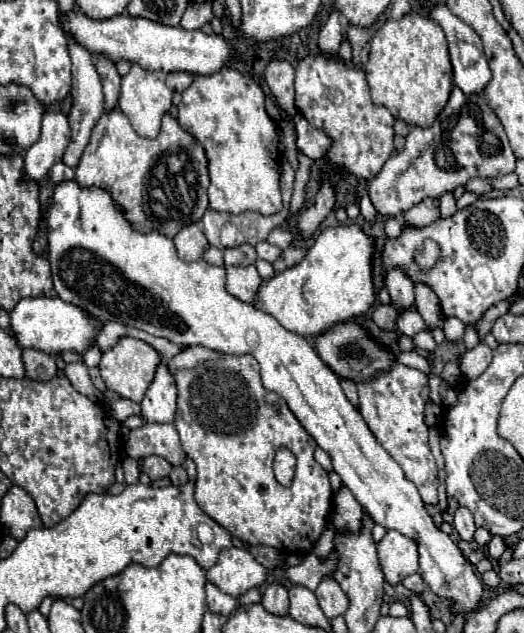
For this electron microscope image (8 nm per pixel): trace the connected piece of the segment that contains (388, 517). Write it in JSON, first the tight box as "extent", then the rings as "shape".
{"extent":[48,180,484,614],"shape":[[[74,180],[58,184],[54,192],[54,204],[50,204],[50,256],[48,260],[52,266],[52,278],[54,278],[58,296],[66,302],[78,304],[80,308],[86,308],[86,312],[90,312],[92,316],[98,316],[98,320],[102,322],[120,322],[124,326],[134,326],[154,336],[168,338],[178,346],[202,344],[222,354],[254,356],[260,364],[264,388],[280,394],[288,402],[298,422],[316,440],[316,444],[330,454],[334,472],[338,472],[344,486],[360,502],[366,516],[374,520],[376,524],[384,526],[386,530],[398,530],[400,534],[416,540],[418,554],[420,554],[420,560],[418,560],[420,574],[424,582],[430,586],[430,590],[436,596],[450,600],[452,614],[468,614],[480,606],[480,600],[484,594],[484,584],[480,580],[480,574],[464,558],[462,550],[454,544],[454,540],[434,524],[432,516],[424,508],[424,502],[414,482],[410,482],[404,476],[402,468],[374,440],[374,434],[370,432],[370,428],[366,428],[366,422],[362,420],[360,412],[344,396],[338,376],[320,360],[320,356],[310,346],[308,338],[286,330],[274,316],[256,308],[254,304],[240,302],[236,296],[232,296],[226,290],[224,266],[212,266],[204,260],[196,260],[190,264],[182,262],[170,238],[158,232],[150,232],[146,236],[142,236],[140,232],[134,232],[130,224],[126,224],[126,218],[122,216],[122,212],[114,208],[114,202],[110,200],[108,192],[102,192],[100,188],[80,188]]]}

